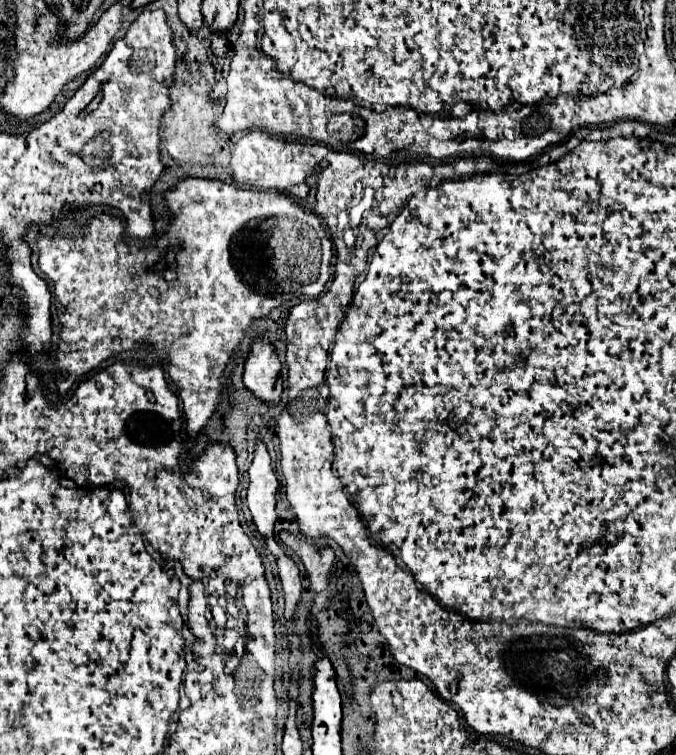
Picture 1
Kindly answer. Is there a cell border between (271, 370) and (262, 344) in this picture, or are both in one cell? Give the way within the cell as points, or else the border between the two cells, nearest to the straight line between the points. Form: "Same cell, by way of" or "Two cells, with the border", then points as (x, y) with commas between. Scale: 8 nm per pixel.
Same cell, by way of (264, 358)

